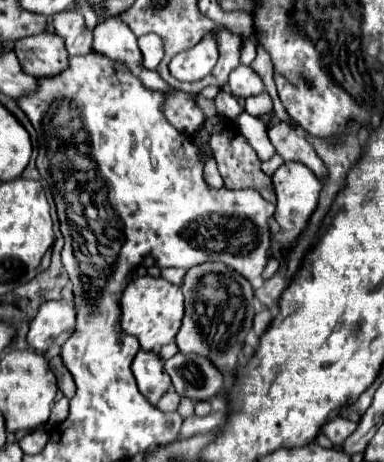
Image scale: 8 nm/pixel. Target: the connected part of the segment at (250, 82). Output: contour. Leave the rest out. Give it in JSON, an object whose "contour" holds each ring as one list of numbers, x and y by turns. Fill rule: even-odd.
{"contour":[[239,65,229,75,229,87,231,87,231,93,239,99,247,99,251,95,259,95,265,91,261,77,251,67,245,67,245,65]]}

